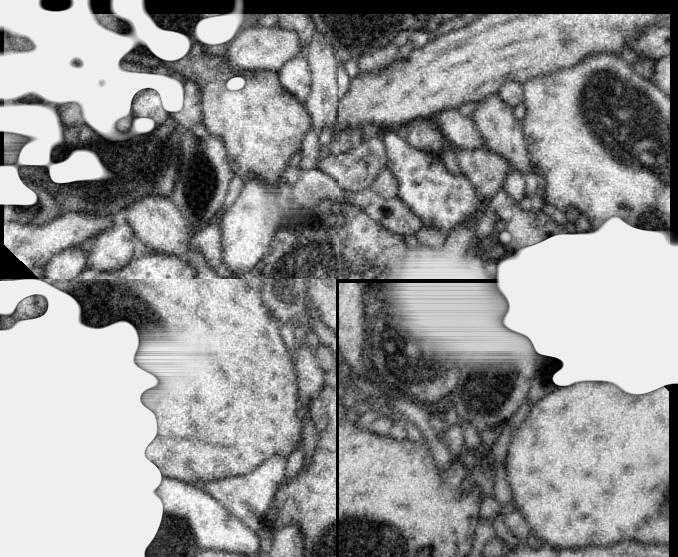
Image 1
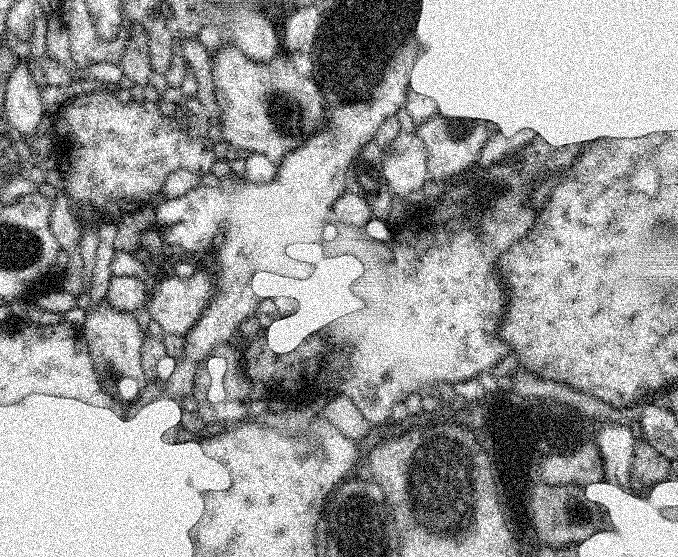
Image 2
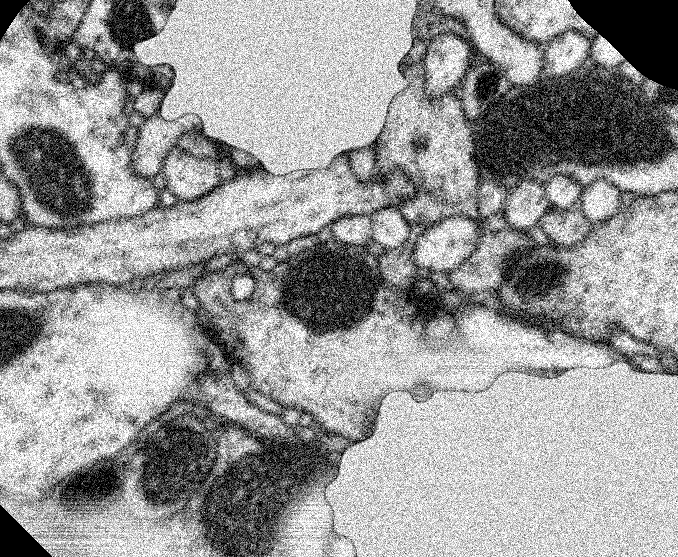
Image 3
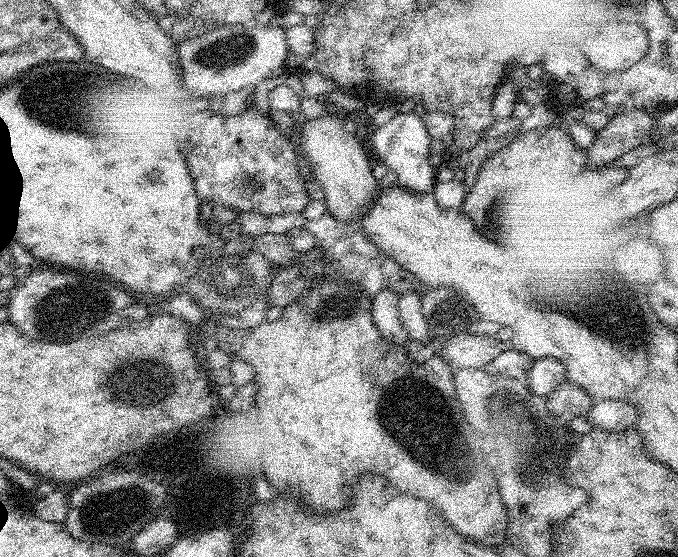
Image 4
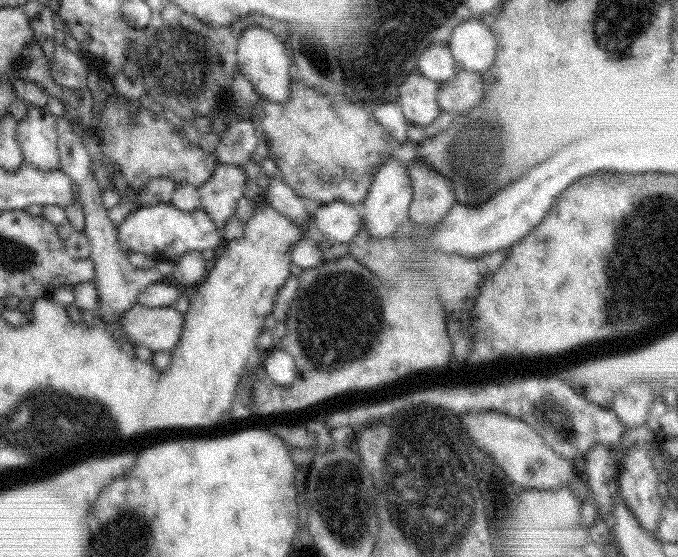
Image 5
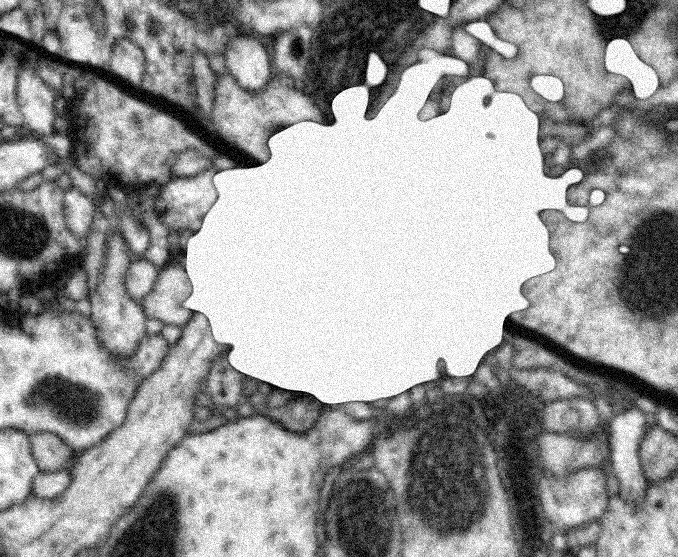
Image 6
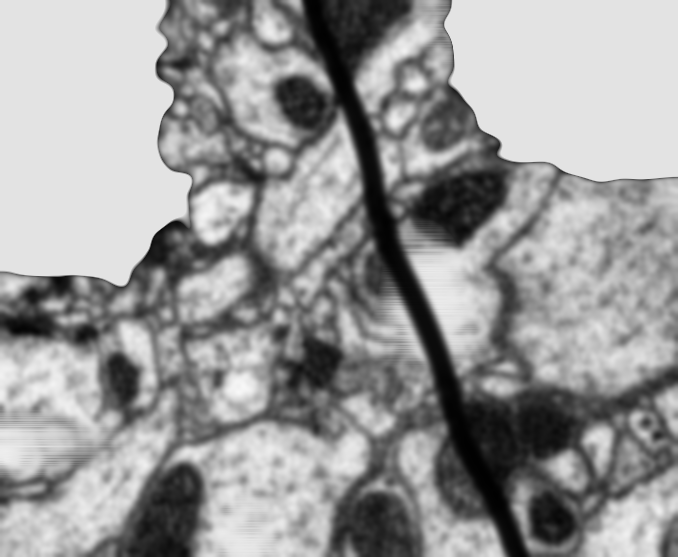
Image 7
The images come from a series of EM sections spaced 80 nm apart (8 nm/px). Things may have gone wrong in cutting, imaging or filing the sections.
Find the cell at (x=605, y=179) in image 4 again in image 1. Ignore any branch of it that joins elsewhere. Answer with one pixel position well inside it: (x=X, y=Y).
(x=247, y=226)

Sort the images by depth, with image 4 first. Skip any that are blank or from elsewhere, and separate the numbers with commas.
4, 7, 2, 6, 3, 5, 1

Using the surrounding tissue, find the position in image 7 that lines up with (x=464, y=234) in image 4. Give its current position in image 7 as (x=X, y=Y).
(x=319, y=145)

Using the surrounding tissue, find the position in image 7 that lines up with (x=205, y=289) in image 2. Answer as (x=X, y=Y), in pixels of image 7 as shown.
(x=219, y=284)

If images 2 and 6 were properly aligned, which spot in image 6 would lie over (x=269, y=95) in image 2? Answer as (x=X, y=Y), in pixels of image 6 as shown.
(x=258, y=116)

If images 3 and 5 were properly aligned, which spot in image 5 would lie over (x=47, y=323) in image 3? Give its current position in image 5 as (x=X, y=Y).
(x=156, y=490)

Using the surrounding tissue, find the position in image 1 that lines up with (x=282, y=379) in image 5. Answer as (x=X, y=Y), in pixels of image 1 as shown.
(x=432, y=545)

